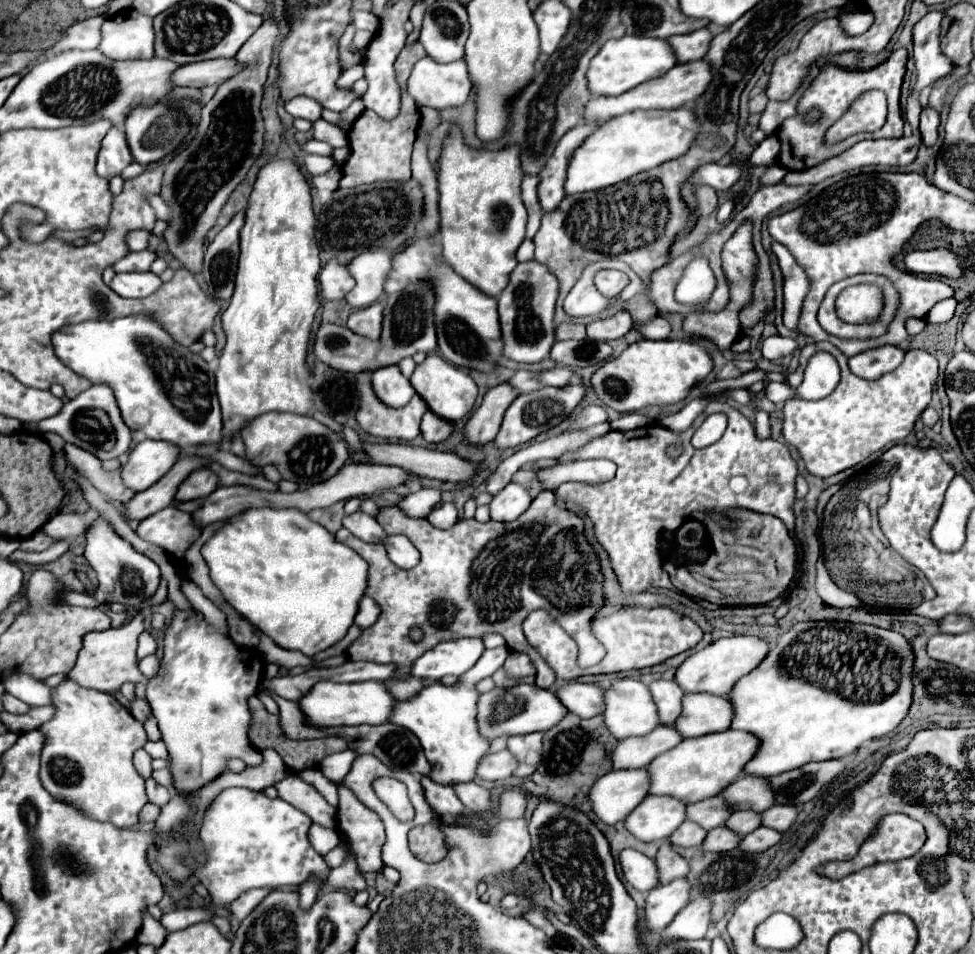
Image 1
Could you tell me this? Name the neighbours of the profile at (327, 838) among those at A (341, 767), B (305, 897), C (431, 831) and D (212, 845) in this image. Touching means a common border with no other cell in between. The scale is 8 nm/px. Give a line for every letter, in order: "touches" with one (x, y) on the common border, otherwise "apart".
A: apart
B: apart
C: apart
D: touches (310, 842)

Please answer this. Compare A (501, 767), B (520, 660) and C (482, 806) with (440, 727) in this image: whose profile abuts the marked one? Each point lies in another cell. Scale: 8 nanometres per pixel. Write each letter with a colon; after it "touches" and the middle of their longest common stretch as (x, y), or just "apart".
A: touches (477, 765)
B: touches (505, 659)
C: touches (464, 782)

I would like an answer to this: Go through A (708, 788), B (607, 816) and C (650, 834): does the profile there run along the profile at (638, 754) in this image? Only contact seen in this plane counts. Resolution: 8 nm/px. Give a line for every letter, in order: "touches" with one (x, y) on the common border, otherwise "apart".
A: touches (662, 753)
B: touches (628, 769)
C: apart

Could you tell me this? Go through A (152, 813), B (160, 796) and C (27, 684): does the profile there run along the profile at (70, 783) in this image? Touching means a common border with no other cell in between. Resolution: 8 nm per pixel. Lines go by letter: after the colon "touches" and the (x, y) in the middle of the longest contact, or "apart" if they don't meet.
A: touches (139, 813)
B: touches (145, 791)
C: touches (50, 695)

